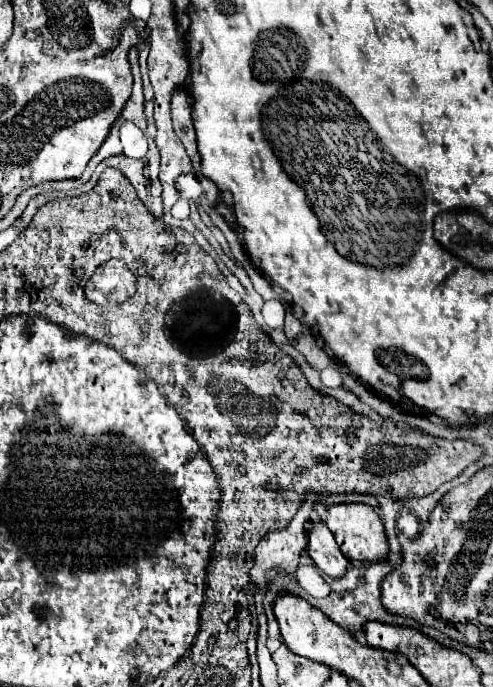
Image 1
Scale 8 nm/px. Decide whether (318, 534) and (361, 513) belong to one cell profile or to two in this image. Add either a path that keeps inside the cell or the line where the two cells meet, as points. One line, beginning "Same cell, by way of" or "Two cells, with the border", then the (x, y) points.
Two cells, with the border (316, 517), (322, 520), (330, 529), (330, 532), (334, 534), (340, 550), (350, 562)

